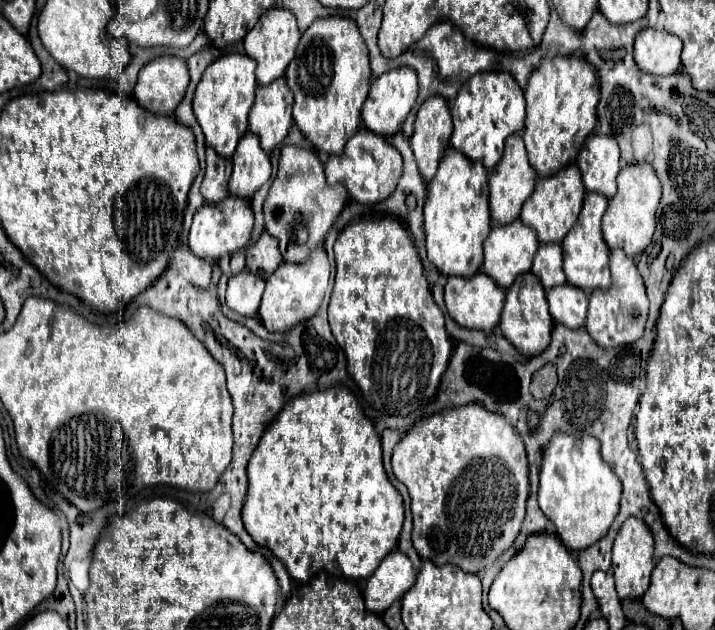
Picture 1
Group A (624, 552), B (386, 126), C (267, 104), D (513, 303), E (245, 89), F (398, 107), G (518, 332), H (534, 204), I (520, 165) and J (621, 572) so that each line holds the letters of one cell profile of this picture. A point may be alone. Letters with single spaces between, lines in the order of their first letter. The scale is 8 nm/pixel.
A J
B F
C
D G
E
H
I

